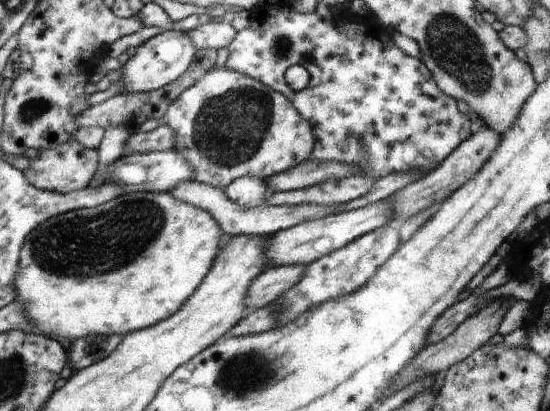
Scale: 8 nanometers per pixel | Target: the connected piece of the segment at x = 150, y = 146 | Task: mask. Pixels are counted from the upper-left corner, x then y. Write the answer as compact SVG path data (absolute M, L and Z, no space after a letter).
M163 122L149 132L131 132L125 140L123 154L149 154L152 152L167 151L175 146L175 132L165 126Z

